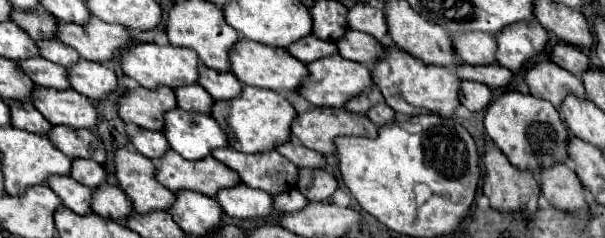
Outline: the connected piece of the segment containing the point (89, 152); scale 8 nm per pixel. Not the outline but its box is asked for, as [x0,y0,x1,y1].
[48,126,106,162]

